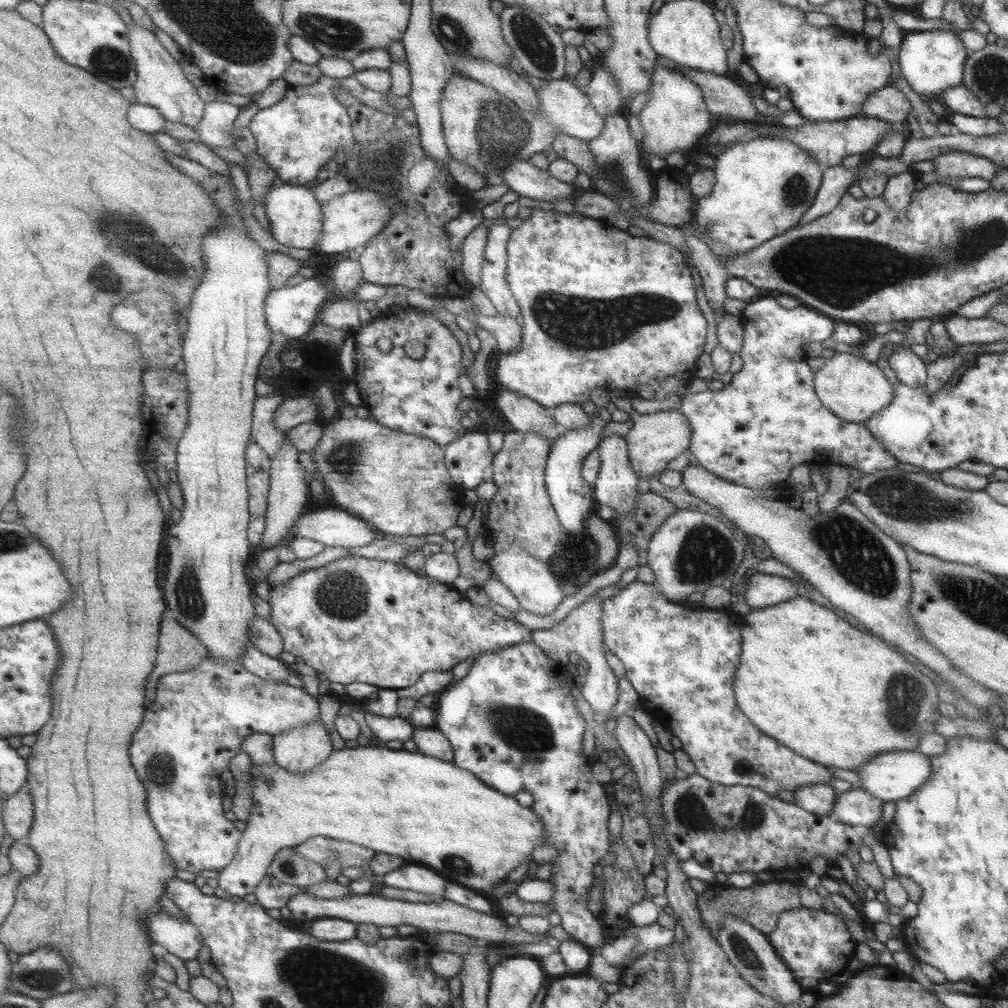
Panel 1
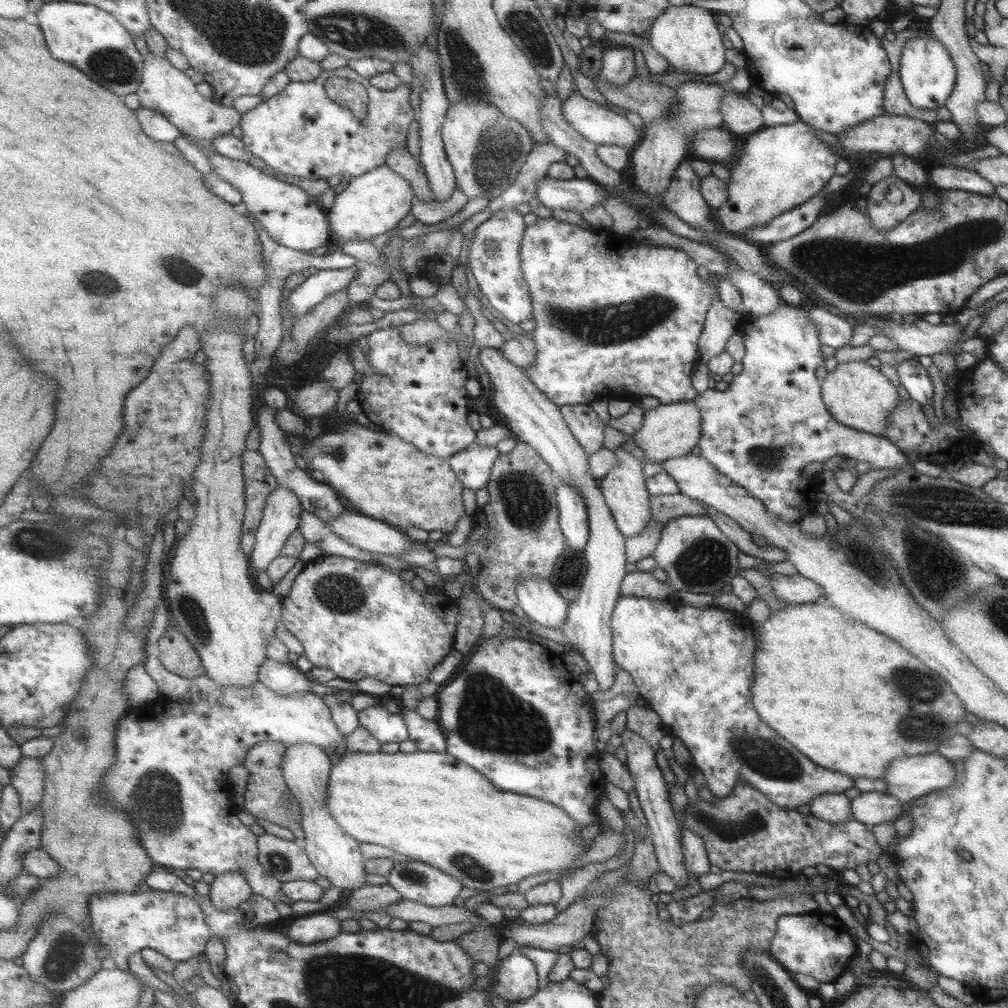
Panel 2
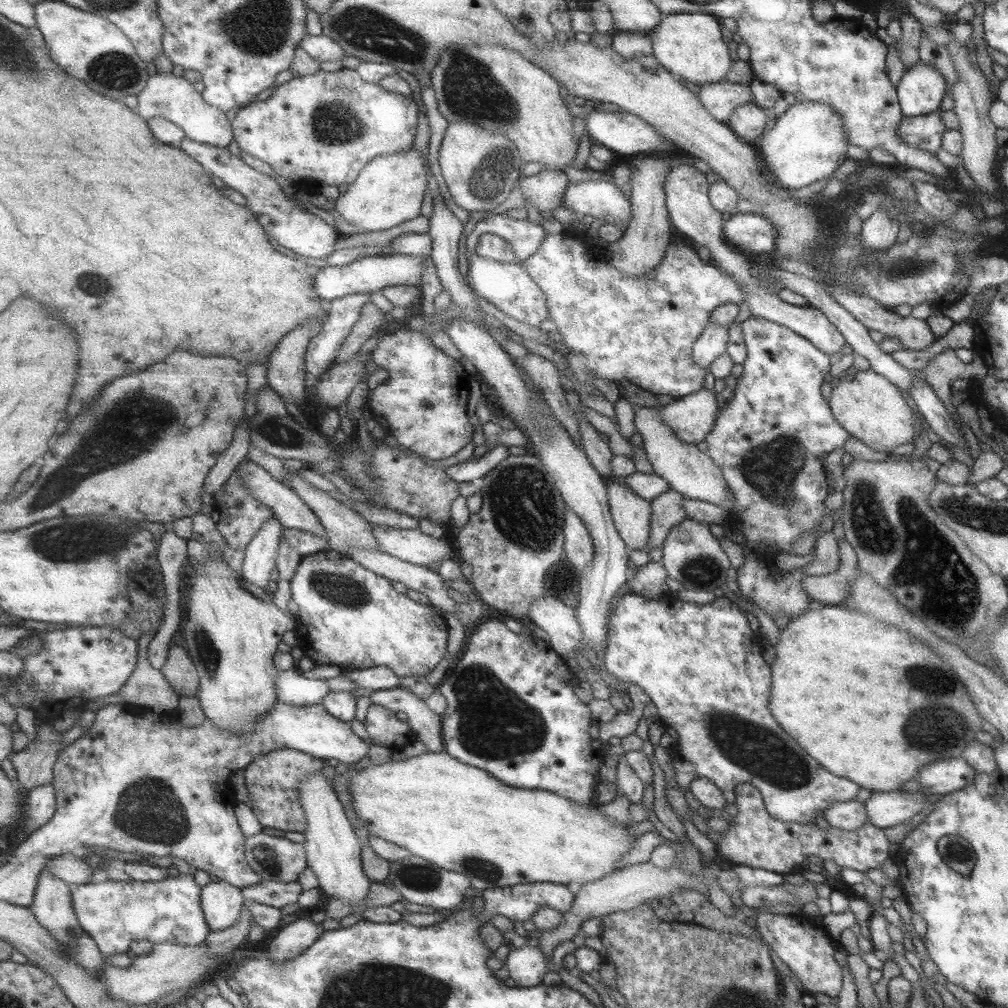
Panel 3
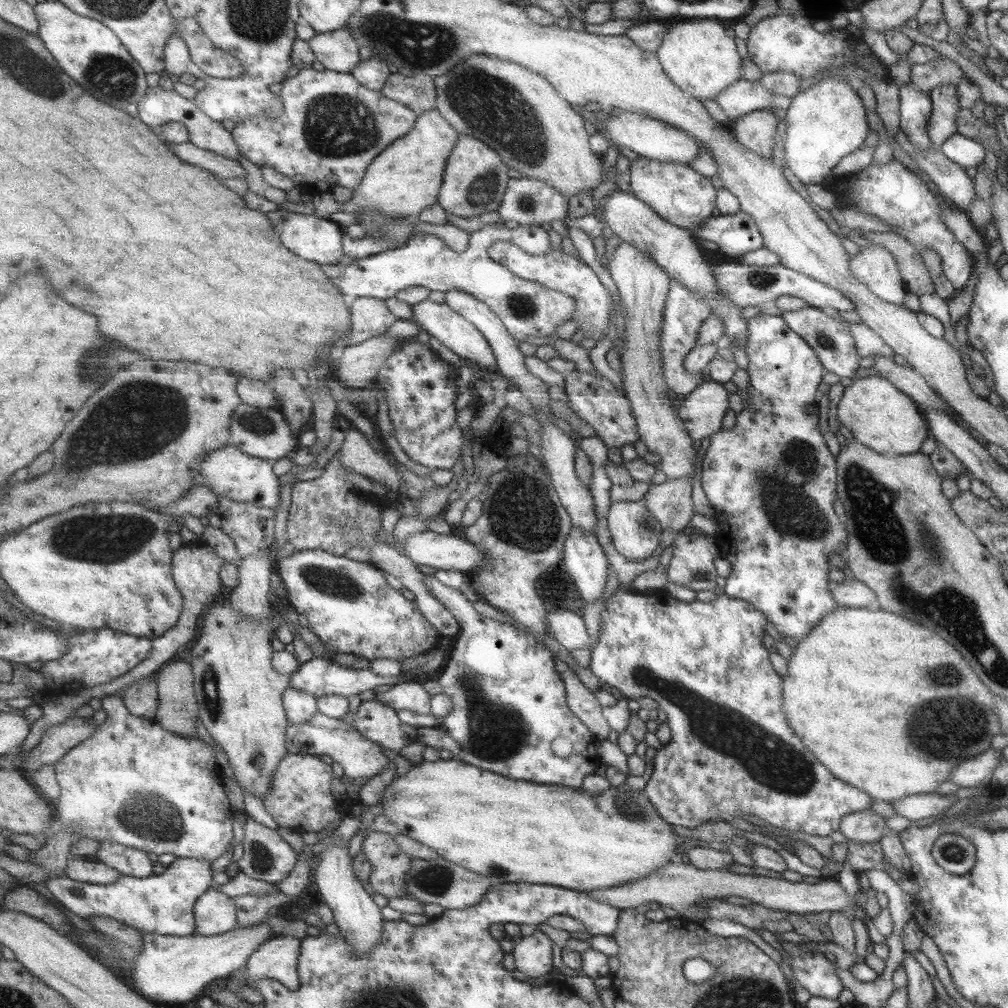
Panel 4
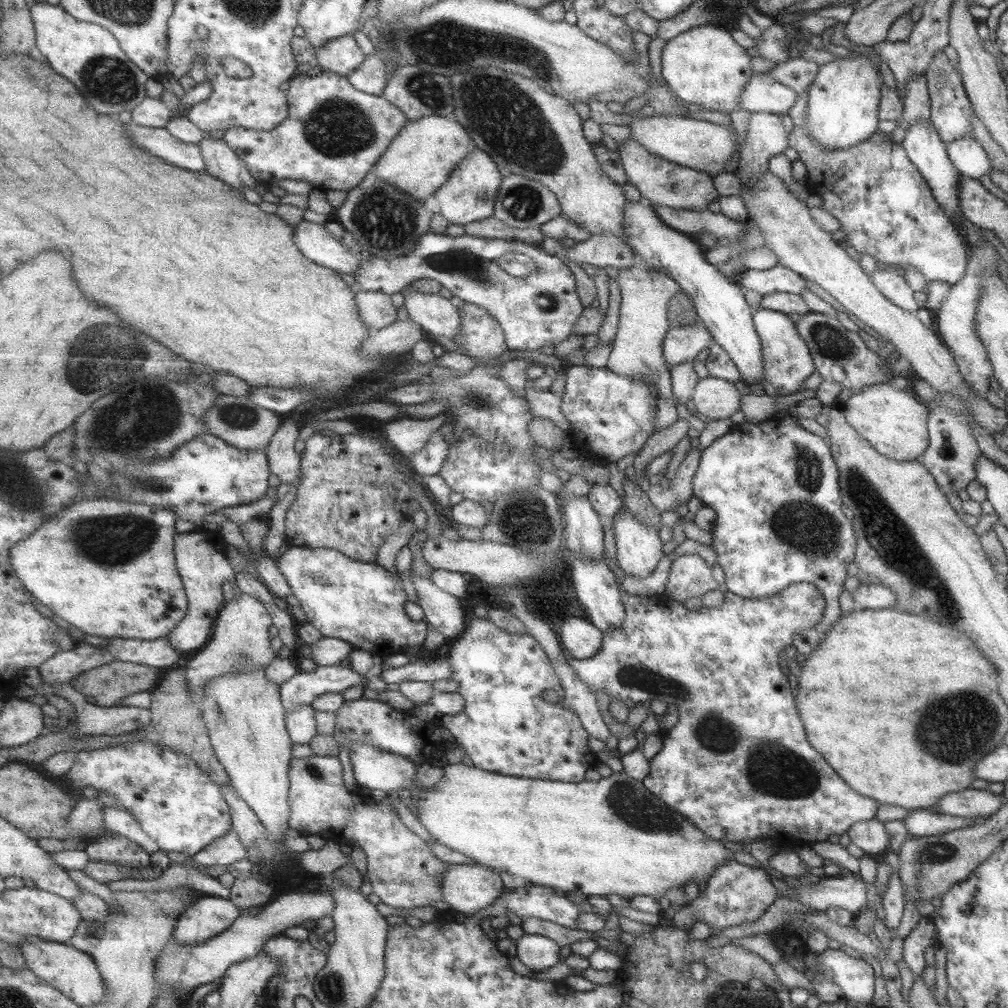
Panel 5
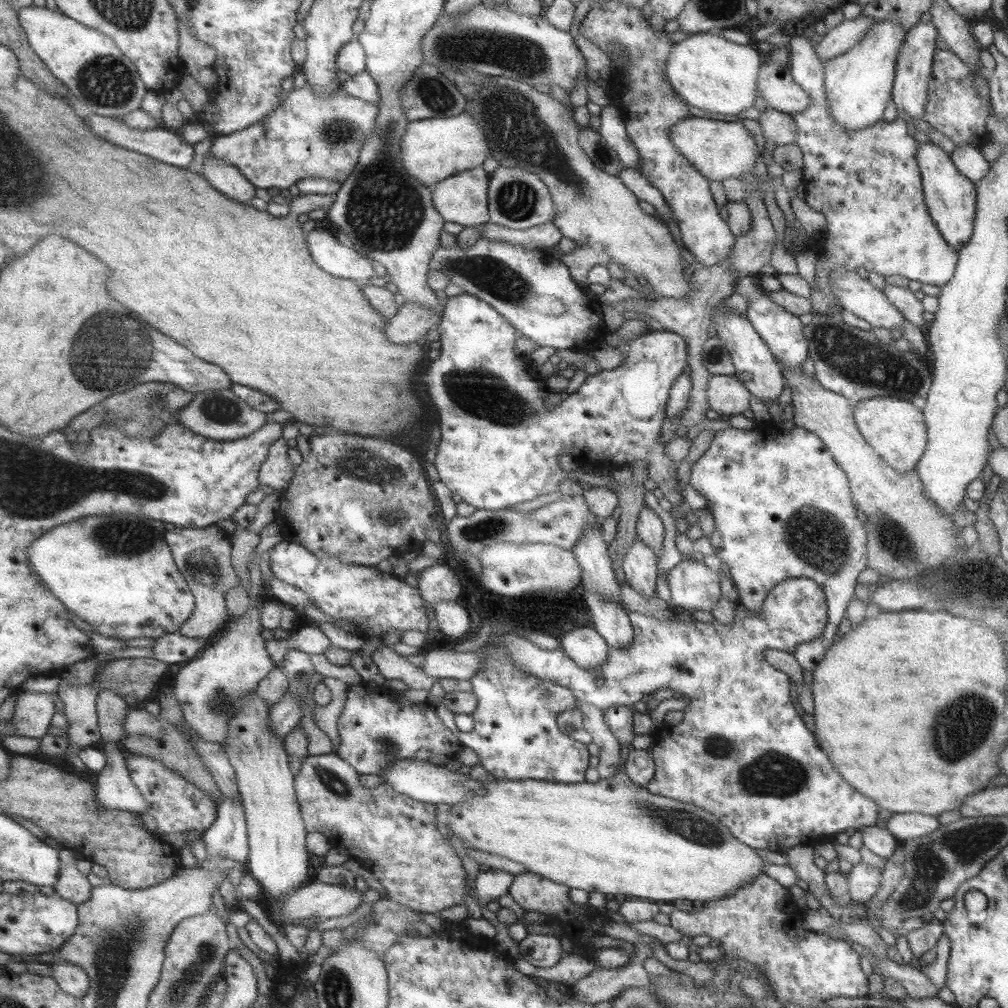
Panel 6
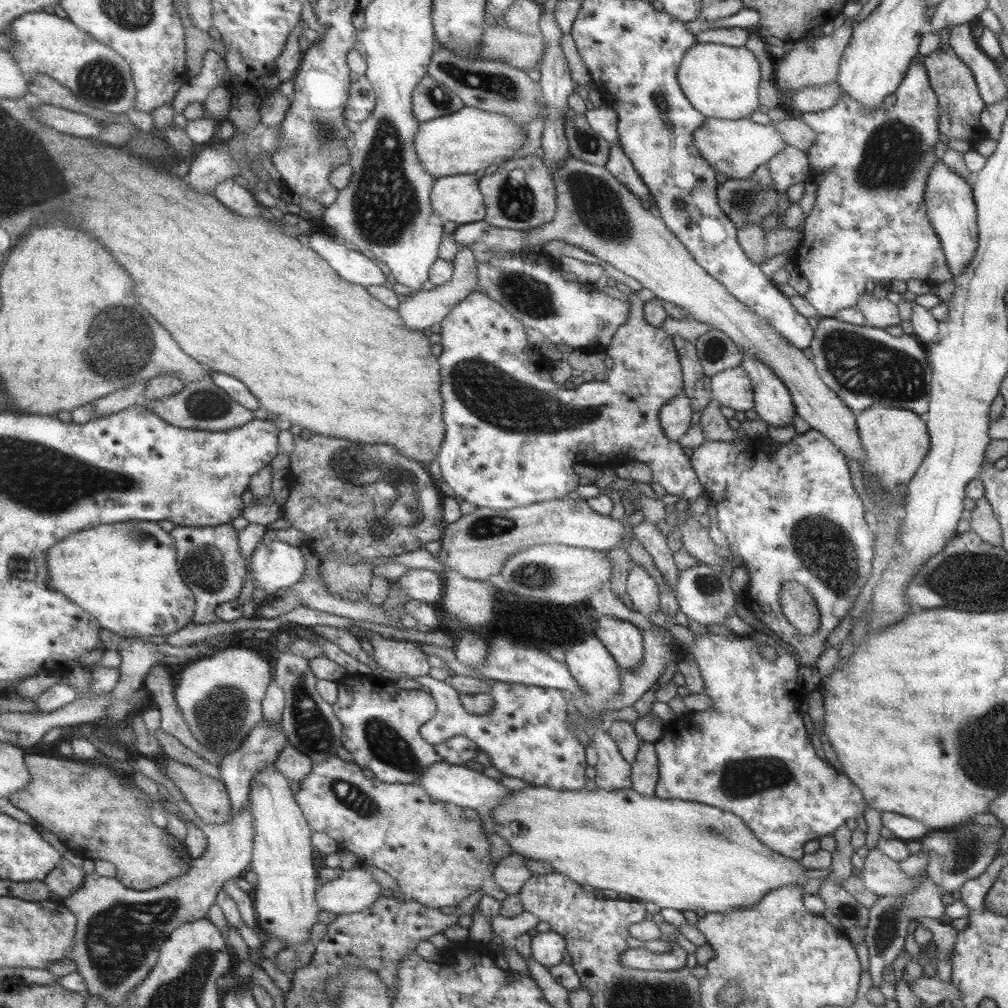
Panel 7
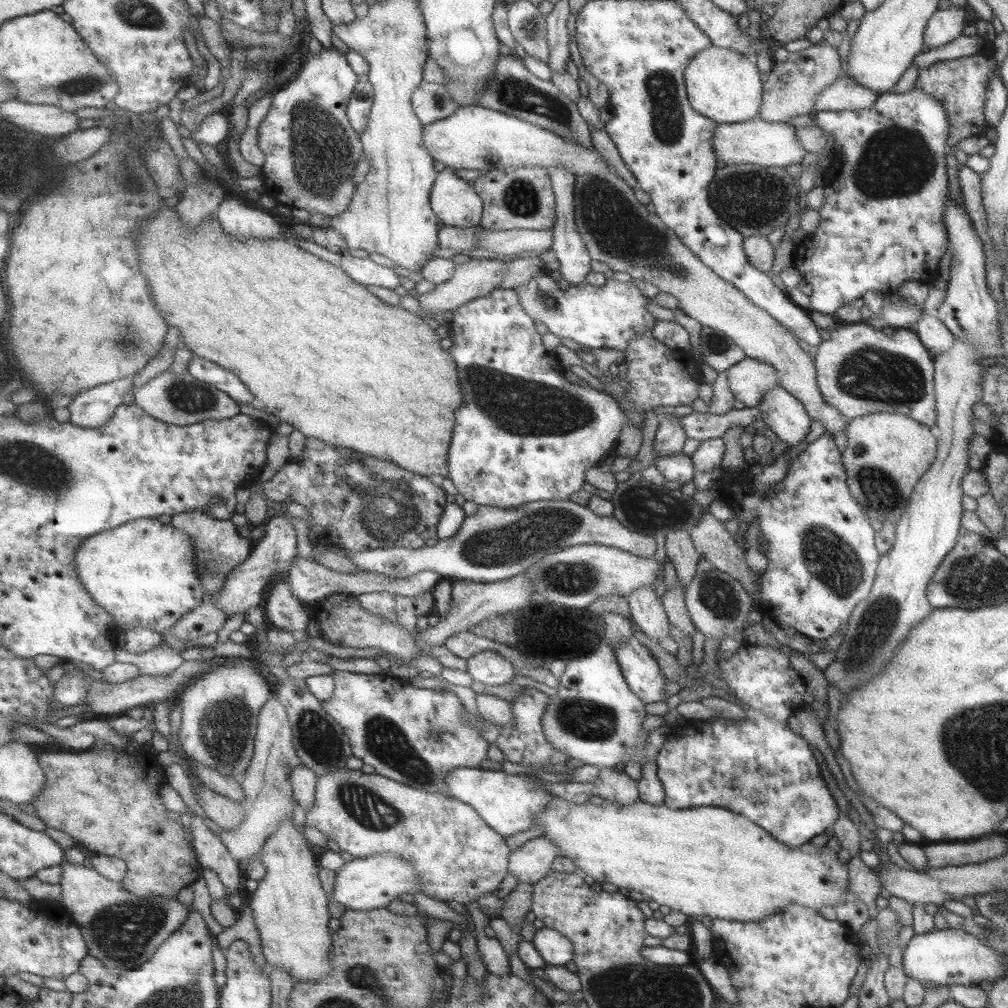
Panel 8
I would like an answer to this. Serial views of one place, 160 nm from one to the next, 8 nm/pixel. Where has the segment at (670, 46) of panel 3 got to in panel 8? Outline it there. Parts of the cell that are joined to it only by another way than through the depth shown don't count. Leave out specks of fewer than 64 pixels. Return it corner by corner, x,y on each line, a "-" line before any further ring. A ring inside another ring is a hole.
710,45
691,58
683,70
683,80
691,108
716,124
733,124
758,117
763,77
760,77
754,60
743,54

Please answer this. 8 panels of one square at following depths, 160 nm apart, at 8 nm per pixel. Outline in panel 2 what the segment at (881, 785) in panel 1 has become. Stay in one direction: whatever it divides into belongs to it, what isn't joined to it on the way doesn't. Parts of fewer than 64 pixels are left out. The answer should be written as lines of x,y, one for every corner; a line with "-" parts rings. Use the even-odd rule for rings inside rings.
937,752
917,756
903,756
889,763
885,776
881,780
887,784
885,794
897,798
897,801
909,804
918,797
922,798
924,795
951,786
955,780
955,769
952,761
937,754

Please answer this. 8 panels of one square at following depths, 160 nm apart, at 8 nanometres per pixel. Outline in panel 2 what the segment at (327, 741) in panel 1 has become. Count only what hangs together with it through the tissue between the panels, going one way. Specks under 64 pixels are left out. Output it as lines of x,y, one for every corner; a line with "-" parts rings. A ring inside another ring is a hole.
300,742
288,747
283,772
290,792
298,798
298,804
302,806
306,853
319,874
324,876
332,886
352,890
361,888
367,882
366,858
362,853
362,842
347,834
328,807
327,790
332,779
333,767
331,758
327,756
322,746

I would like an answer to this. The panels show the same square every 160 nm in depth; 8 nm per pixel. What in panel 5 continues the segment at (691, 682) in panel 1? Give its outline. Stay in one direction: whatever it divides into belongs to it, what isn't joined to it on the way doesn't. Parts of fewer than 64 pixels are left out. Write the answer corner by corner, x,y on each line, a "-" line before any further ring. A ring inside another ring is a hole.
795,583
779,590
779,594
773,594
771,597
750,599
740,598
731,592
723,593
723,603
718,607
705,607
701,605
694,611
687,610
681,602
673,600
663,600
655,596
639,597
621,594
621,601
624,606
624,621
622,626
613,630
602,632
602,643
599,651
589,659
572,658
566,655
567,664
573,669
573,672
586,683
590,691
602,690
609,698
617,700
632,700
640,703
644,700
659,699
667,704
673,703
677,706
678,721
672,728
667,729
667,735
662,740
661,750
650,758
650,771
643,778
642,783
648,792
651,792
656,798
659,798
669,809
682,814
688,821
697,825
697,828
704,832
709,838
715,840
729,840
729,842
751,842
756,838
789,838
799,839
807,843
827,841
827,836
831,834
843,834
856,822
875,819
878,803
871,798
857,794
847,786
846,782
805,740
805,730
801,720
797,718
797,710
794,703
791,688
787,682
787,677
778,666
779,652
785,647
792,645
792,638
800,630
811,628
822,617
824,611
824,599
815,586
807,583

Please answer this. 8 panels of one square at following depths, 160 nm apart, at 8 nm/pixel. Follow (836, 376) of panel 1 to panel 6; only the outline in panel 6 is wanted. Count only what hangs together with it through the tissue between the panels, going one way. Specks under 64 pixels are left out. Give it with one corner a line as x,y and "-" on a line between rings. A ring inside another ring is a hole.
876,396
855,402
852,412
856,427
863,440
879,458
899,474
914,470
926,447
926,426
922,411
914,404
895,396

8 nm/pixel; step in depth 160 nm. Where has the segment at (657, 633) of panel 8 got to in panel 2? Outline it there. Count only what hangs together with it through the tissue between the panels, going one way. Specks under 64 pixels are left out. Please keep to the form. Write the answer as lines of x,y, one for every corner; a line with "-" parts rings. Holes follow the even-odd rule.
622,448
613,451
616,456
614,465
606,471
603,478
599,479
598,487
601,489
606,505
615,522
619,533
624,537
637,537
649,522
649,496
644,485
642,464

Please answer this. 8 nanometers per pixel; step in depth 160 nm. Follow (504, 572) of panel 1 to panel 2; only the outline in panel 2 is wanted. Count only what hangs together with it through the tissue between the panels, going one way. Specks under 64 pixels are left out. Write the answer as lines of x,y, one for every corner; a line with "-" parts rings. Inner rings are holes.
527,577
517,583
515,596
528,618
547,628
559,629
567,619
568,605
547,579

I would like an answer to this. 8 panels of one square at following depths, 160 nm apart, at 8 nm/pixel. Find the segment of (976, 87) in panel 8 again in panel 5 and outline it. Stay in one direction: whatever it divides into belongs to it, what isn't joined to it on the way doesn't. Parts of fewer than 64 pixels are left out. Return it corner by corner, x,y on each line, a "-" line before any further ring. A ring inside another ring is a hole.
938,51
933,54
933,59
923,73
925,76
925,85
929,94
930,116
929,120
944,143
953,142
964,136
972,136
971,117
973,117
972,105
970,104
961,76
956,70
954,64
947,59
945,53

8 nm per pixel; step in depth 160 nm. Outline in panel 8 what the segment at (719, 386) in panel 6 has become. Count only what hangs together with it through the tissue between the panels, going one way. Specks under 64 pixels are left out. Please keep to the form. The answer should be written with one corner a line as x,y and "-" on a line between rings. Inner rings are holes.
745,357
726,371
729,390
749,408
758,406
762,396
779,385
772,366
757,359

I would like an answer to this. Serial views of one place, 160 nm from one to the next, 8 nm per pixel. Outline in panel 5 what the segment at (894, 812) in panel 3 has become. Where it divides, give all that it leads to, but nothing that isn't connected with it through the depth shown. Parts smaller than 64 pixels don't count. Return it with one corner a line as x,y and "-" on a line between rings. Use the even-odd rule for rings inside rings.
967,788
960,792
945,795
936,802
939,811
959,818
977,818
990,816
1004,802
999,794
991,794
987,790

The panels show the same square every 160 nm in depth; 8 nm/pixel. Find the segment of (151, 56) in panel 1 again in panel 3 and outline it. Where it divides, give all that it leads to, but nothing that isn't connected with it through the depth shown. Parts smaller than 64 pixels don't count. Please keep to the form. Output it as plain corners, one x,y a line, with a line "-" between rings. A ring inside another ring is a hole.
156,72
150,78
145,90
138,97
136,112
148,121
151,118
163,117
175,122
184,128
186,136
191,140
202,142
209,146
229,148
229,144
235,140
234,126
229,122
227,114
213,107
203,99
203,94
195,90
195,85
185,78
176,78
172,73

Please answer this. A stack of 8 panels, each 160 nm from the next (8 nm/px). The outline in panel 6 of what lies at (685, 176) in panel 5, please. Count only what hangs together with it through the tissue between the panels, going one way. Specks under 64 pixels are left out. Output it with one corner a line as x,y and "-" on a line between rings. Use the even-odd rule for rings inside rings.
610,105
601,107
599,127
596,131
601,135
606,145
616,152
621,167
637,170
641,175
637,151
625,132
621,112
616,107

